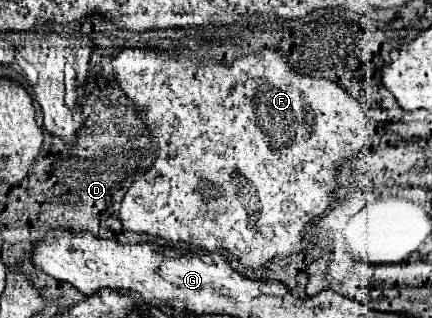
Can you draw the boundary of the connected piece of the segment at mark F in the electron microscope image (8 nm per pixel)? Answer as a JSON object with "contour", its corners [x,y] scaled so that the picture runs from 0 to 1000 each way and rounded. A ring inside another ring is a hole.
{"contour":[[[294,154],[262,186],[262,211],[271,230],[275,274],[317,330],[317,362],[326,374],[340,374],[340,399],[350,406],[350,443],[363,456],[363,500],[354,525],[299,588],[299,601],[280,632],[275,695],[289,726],[345,733],[354,745],[373,745],[396,764],[433,764],[442,783],[465,777],[465,789],[479,796],[525,783],[544,814],[558,821],[558,833],[567,833],[590,858],[604,852],[637,808],[669,808],[715,783],[715,764],[701,752],[701,726],[715,714],[715,701],[729,682],[748,676],[757,651],[775,632],[775,594],[785,588],[780,531],[799,506],[836,487],[854,450],[854,368],[831,318],[822,318],[799,280],[789,280],[771,255],[692,248],[688,230],[669,211],[669,192],[632,154],[609,154],[604,167],[549,186],[535,211],[521,204],[516,192],[484,192],[461,204],[451,198],[451,173],[391,173],[377,160]]]}

